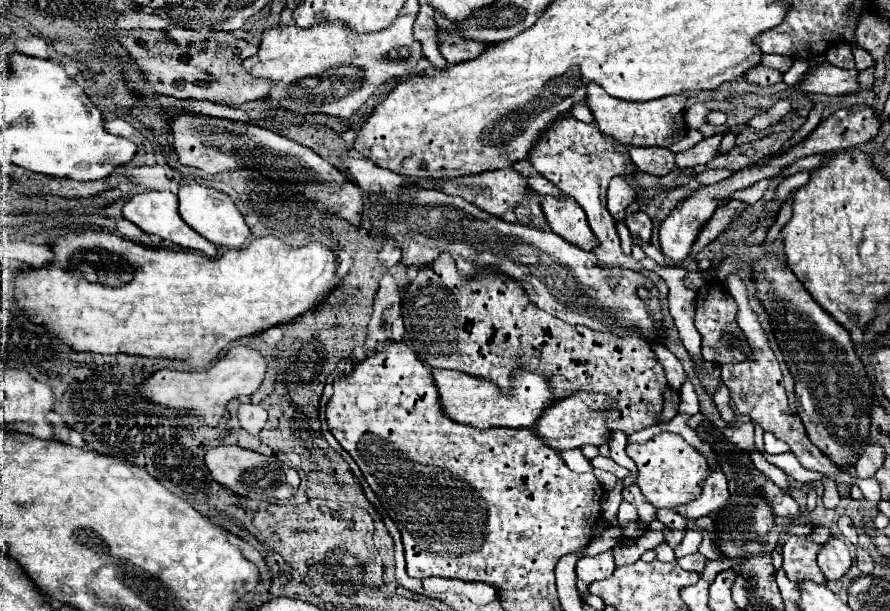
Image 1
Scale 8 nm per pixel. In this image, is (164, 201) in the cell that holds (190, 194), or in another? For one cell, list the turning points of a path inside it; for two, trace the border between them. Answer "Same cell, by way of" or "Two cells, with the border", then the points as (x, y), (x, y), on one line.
Two cells, with the border (176, 192), (182, 220), (190, 228), (198, 232), (198, 234), (201, 234), (221, 249)

